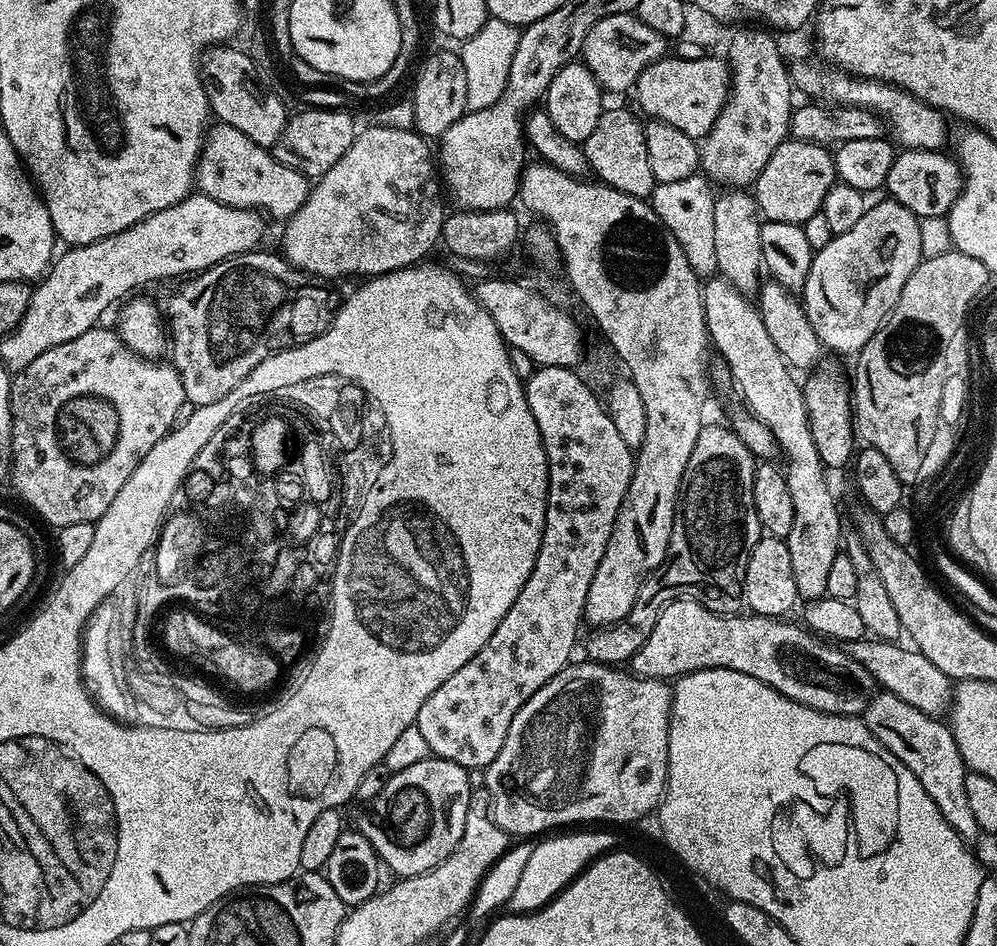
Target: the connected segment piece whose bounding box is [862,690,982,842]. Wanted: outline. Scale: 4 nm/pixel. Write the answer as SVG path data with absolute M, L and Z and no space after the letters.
M883 690L877 691L869 700L862 719L870 734L874 734L874 738L878 738L878 742L882 742L882 746L886 746L886 750L890 750L890 754L894 754L894 758L898 758L898 762L918 778L918 782L922 782L922 790L930 794L948 825L966 842L981 839L978 821L966 799L969 771L964 767L951 727L943 719L922 714L922 710L914 710L910 702L902 702L902 698Z

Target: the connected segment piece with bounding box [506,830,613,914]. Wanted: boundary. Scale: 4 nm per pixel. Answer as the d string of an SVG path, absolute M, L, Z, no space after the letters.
M584 830L569 831L572 832L569 836L552 834L544 838L549 840L541 839L535 845L530 860L526 863L526 870L523 871L522 878L519 879L518 886L515 887L514 894L510 896L506 905L509 913L527 914L538 911L548 901L559 896L593 860L605 855L613 847L612 836L608 832L580 831Z

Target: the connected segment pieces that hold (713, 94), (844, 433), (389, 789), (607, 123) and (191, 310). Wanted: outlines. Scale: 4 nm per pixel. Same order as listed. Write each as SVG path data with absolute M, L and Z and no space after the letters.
M673 54L655 60L636 79L634 97L649 113L651 119L678 126L682 134L703 138L714 126L715 120L727 102L729 94L729 65L727 59L705 54L694 61Z
M824 367L809 371L808 381L803 381L802 387L810 434L814 438L814 446L818 446L818 458L822 458L825 469L833 470L853 459L858 437L854 431L854 396L849 381L848 384L844 381L838 369Z
M429 758L406 766L406 770L393 772L388 777L382 794L370 801L369 812L356 816L354 828L362 833L376 852L379 863L393 872L393 877L417 876L434 866L438 866L458 846L462 830L466 830L466 806L470 806L472 788L467 781L468 769L449 760Z
M609 107L598 118L598 126L594 126L582 147L591 175L599 183L608 184L614 190L622 190L622 194L630 194L639 200L651 197L657 182L654 170L650 170L650 154L646 154L644 124L634 113Z
M260 251L243 252L240 256L233 256L230 260L218 262L213 268L208 268L202 273L185 279L181 283L184 285L169 298L168 308L166 304L166 316L170 321L170 356L172 352L170 363L182 378L184 398L189 405L201 408L210 402L218 402L218 398L226 398L226 394L230 394L230 390L234 386L238 386L238 382L242 382L242 378L246 378L246 374L250 374L250 370L254 370L254 366L258 366L258 362L270 358L275 352L282 351L283 348L293 347L294 342L303 342L312 339L313 336L320 335L321 332L328 329L332 317L336 315L342 296L341 293L338 294L332 289L335 287L331 283L325 282L319 276L312 276L308 272L303 272L301 268L293 268L283 255L277 254L275 256L272 252Z

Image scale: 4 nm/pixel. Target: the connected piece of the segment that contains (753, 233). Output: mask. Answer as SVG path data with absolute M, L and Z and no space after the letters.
M724 190L714 199L714 258L716 272L729 280L740 292L755 293L761 283L762 234L760 226L762 217L756 207L756 198L748 190Z

